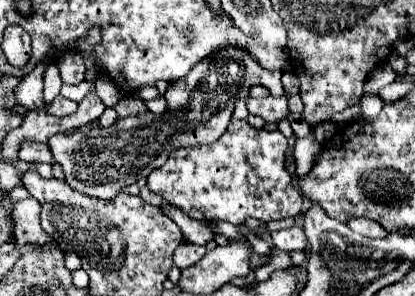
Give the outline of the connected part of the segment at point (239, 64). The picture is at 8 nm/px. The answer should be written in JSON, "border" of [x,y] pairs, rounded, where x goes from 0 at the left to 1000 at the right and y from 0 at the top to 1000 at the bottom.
{"border":[[[540,159],[405,294],[405,375],[395,389],[352,382],[337,395],[294,395],[294,409],[255,436],[251,456],[207,456],[202,443],[140,449],[116,470],[116,490],[173,639],[236,672],[275,672],[289,639],[352,598],[371,564],[386,564],[410,510],[516,483],[545,443],[569,334],[593,328],[602,294],[636,287],[660,328],[680,328],[684,294],[675,267],[680,240],[636,240],[598,179],[569,159]]]}

